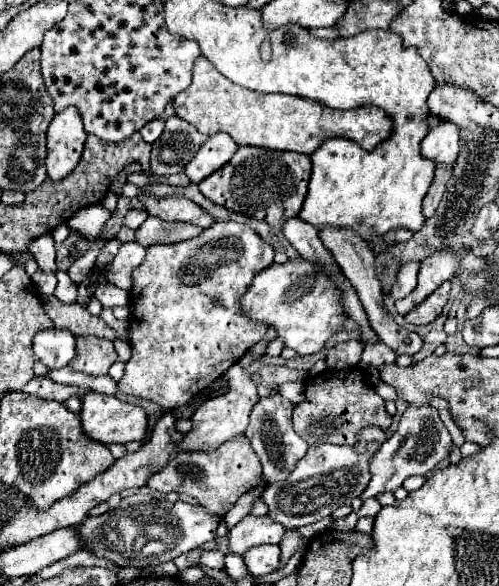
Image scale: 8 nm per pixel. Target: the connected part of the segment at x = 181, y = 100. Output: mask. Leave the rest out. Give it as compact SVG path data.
M206 57L196 59L192 83L174 97L174 111L180 119L192 123L204 135L222 131L228 133L238 145L298 151L306 155L312 155L314 149L328 137L346 137L372 151L392 133L390 117L378 107L340 111L298 95L250 91L226 79Z

